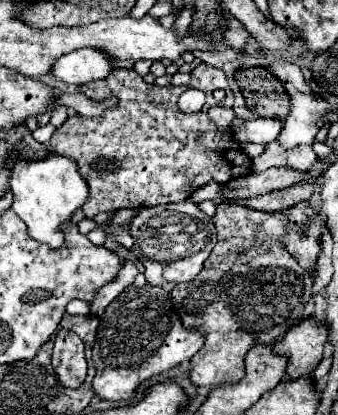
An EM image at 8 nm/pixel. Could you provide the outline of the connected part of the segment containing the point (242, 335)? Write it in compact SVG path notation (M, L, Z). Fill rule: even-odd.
M235 203L217 205L217 215L213 217L217 229L217 245L209 255L203 271L189 283L179 283L171 291L175 309L189 329L203 331L205 345L189 361L189 375L197 387L219 387L223 383L237 383L243 373L245 355L255 343L273 343L275 337L283 337L293 325L301 321L305 305L313 297L313 279L309 271L303 271L295 257L287 253L281 243L283 231L287 229L287 217L279 211L265 213L255 211Z

